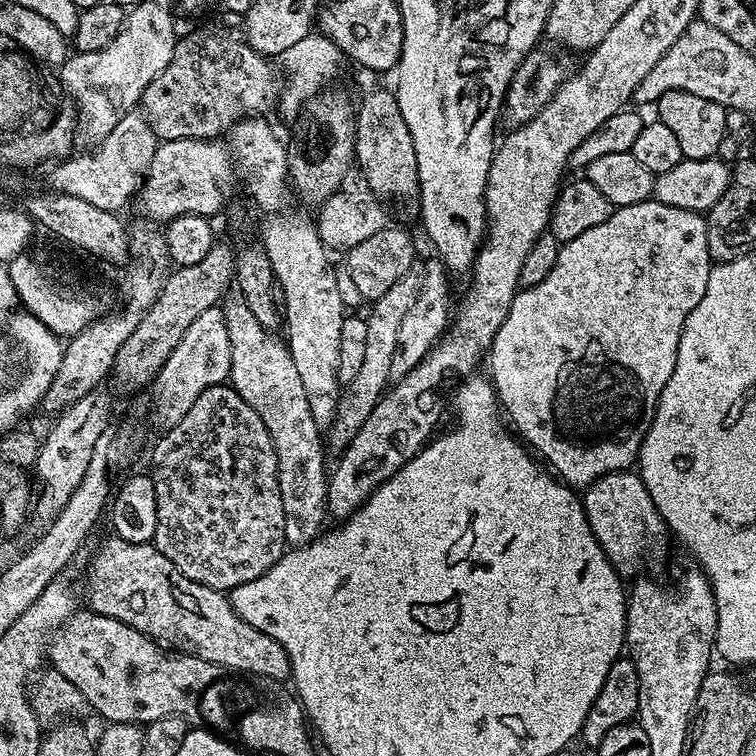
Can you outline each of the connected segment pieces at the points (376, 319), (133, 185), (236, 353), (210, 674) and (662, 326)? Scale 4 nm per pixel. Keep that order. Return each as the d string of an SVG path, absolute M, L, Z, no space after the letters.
M408 271L401 280L394 282L382 294L382 298L371 301L369 312L366 312L366 351L358 374L343 385L336 397L336 409L332 421L326 426L326 444L333 453L343 452L347 444L362 430L366 418L370 418L370 410L378 403L390 384L390 361L394 358L394 346L398 343L398 329L402 326L402 317L406 310L414 304L420 293L420 278L415 271Z
M133 110L114 126L114 130L103 137L100 152L93 156L73 155L63 162L57 163L56 168L49 174L48 180L51 191L65 192L74 198L82 198L82 202L90 202L90 206L98 206L98 210L119 213L120 208L128 204L128 199L139 193L144 185L150 166L154 162L154 154L158 141L152 125L139 111Z
M229 291L223 297L222 311L226 334L230 334L230 386L253 408L258 418L262 418L274 446L276 477L285 515L285 538L292 546L309 544L325 527L328 476L326 468L324 472L326 448L322 443L322 432L310 414L302 378L298 378L287 343L254 318L240 291Z
M80 610L68 619L67 624L51 633L50 664L73 686L78 686L85 705L89 709L93 708L104 722L147 726L163 716L195 717L203 692L212 683L218 682L222 677L222 670L214 662L204 660L198 655L167 656L159 647L163 648L153 637L144 636L114 618L91 610Z
M649 198L625 208L616 208L610 218L606 218L606 222L586 230L586 234L578 234L578 238L570 242L561 244L554 270L550 270L550 274L546 274L546 278L542 278L538 286L520 288L517 291L516 297L510 302L510 310L502 326L498 326L498 334L494 334L494 342L486 353L486 368L488 364L487 371L496 390L496 399L510 424L512 419L511 427L519 433L529 449L535 450L545 461L549 460L547 463L551 471L563 483L583 490L598 478L611 472L631 469L637 463L644 436L656 413L658 398L666 382L670 382L670 374L674 374L674 362L678 362L682 326L690 310L694 310L694 306L702 302L702 294L706 294L713 267L714 261L708 252L707 219L701 213L682 210L678 206L666 206L655 198Z

